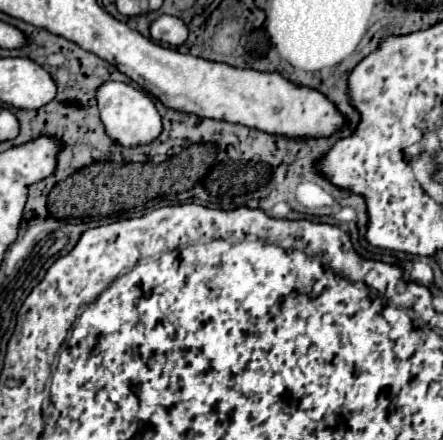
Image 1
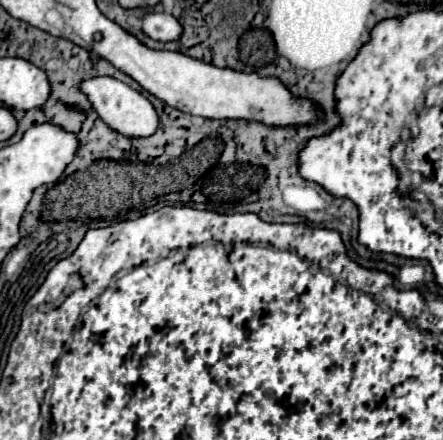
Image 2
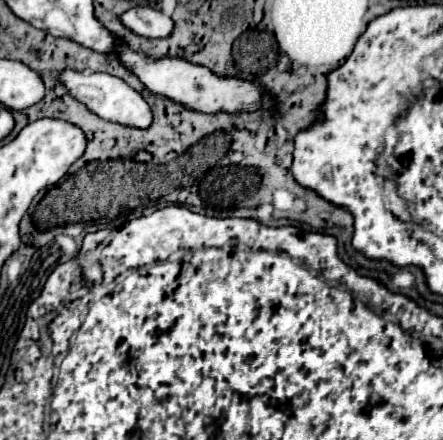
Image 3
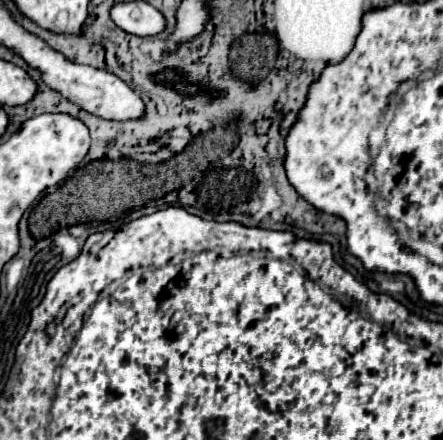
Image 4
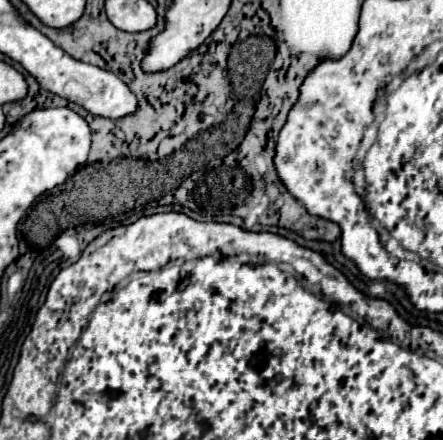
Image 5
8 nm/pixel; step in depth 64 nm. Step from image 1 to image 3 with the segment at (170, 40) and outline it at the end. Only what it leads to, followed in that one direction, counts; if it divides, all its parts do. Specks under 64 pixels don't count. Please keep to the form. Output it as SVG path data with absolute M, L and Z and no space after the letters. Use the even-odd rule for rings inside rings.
M138 6L120 16L124 26L128 26L132 32L146 36L146 38L168 38L174 32L174 22L170 16L164 16L162 12L150 8L150 6Z

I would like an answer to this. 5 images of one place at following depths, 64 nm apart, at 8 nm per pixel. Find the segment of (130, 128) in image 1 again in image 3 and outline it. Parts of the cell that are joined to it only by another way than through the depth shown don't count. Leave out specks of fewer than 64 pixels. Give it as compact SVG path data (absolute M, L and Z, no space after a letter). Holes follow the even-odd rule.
M74 70L60 72L60 80L68 86L70 94L76 100L86 104L100 118L104 118L108 122L122 124L122 126L130 126L130 128L140 128L140 130L150 128L150 124L152 124L152 110L150 110L148 102L136 90L132 90L124 80L120 80L116 76L110 76L110 74L104 74L104 72L84 74L84 72L74 72Z

